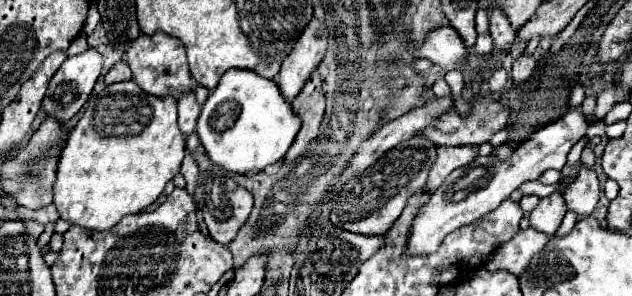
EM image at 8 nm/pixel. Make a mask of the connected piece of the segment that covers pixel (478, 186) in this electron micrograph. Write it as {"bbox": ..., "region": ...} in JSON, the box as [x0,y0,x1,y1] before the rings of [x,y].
{"bbox":[408,110,590,254],"region":[[[572,110],[572,112],[564,114],[562,118],[558,118],[556,122],[546,124],[544,128],[530,134],[530,138],[526,138],[512,152],[510,158],[500,160],[494,154],[478,156],[476,162],[470,162],[468,166],[454,170],[444,180],[440,190],[436,190],[436,194],[432,194],[432,198],[428,200],[428,206],[424,206],[424,210],[420,210],[420,214],[416,216],[416,222],[412,226],[410,238],[408,238],[408,250],[412,250],[414,254],[436,252],[440,242],[444,240],[444,236],[448,236],[456,228],[472,224],[476,218],[482,218],[484,214],[492,212],[520,184],[538,180],[550,168],[562,170],[566,164],[568,152],[572,150],[572,146],[578,140],[582,140],[586,136],[588,126],[590,126],[590,116],[586,116],[578,110]]]}

